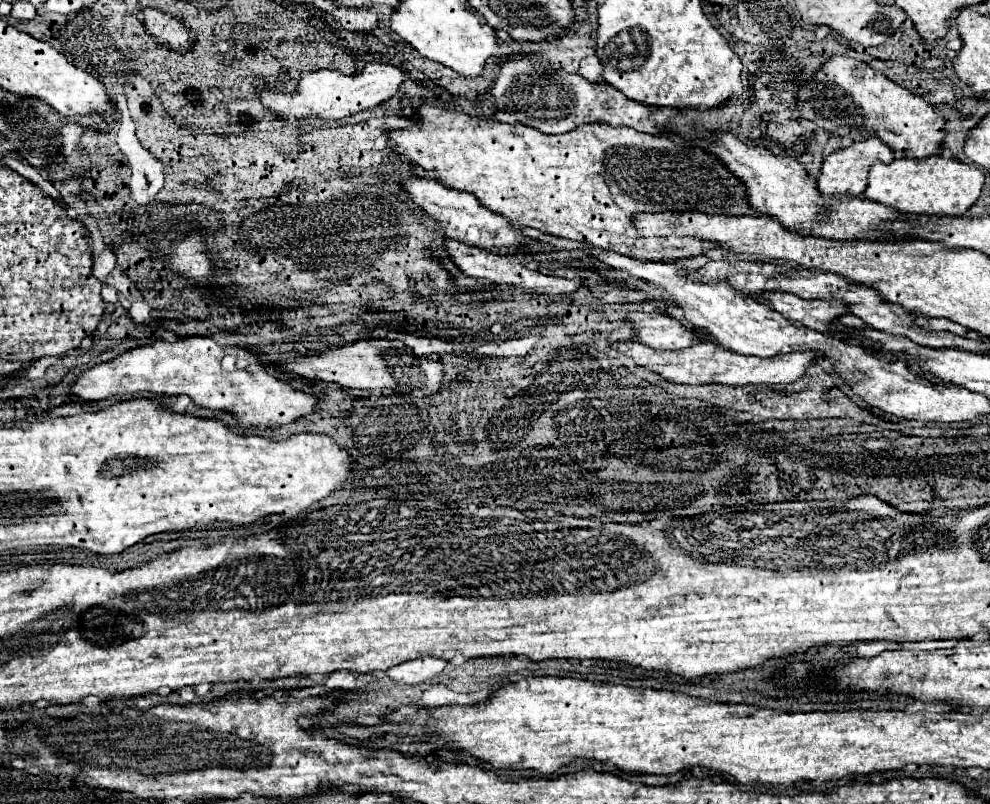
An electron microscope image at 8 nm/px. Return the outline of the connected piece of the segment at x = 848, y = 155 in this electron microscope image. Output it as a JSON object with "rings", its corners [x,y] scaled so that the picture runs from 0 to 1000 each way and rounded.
{"rings":[[[878,170],[874,175],[866,175],[860,183],[847,185],[847,188],[839,190],[837,195],[833,195],[833,200],[829,205],[829,218],[825,223],[825,235],[831,243],[847,243],[847,240],[854,240],[854,243],[870,243],[876,235],[876,215],[878,215],[878,208],[884,200],[900,203],[902,198],[904,198],[902,185],[898,185],[894,178],[890,178],[890,173]]]}

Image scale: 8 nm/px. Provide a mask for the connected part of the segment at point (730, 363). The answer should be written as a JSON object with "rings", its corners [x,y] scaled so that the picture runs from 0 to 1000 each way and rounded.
{"rings":[[[643,424],[639,427],[619,427],[619,432],[635,444],[641,447],[643,454],[649,454],[666,466],[670,466],[674,474],[682,476],[732,476],[732,479],[755,479],[755,476],[801,476],[807,469],[813,466],[813,461],[831,444],[827,437],[813,437],[813,439],[797,439],[797,442],[785,442],[781,447],[765,447],[761,442],[744,442],[732,432],[728,432],[724,424],[714,427],[702,427],[696,434],[688,437],[660,437],[658,432],[652,432]]]}

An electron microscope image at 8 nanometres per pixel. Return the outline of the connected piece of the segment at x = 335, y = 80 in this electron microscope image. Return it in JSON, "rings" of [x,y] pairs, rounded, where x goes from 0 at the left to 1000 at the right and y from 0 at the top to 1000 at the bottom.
{"rings":[[[371,78],[369,86],[363,93],[346,93],[342,88],[332,88],[332,86],[324,86],[324,88],[316,88],[316,91],[306,91],[304,101],[302,101],[302,111],[294,118],[288,116],[272,116],[266,113],[264,116],[264,128],[282,146],[290,146],[290,148],[302,148],[302,146],[326,146],[330,150],[334,148],[344,148],[351,143],[357,143],[361,138],[367,136],[377,136],[379,131],[391,126],[405,106],[407,101],[407,91],[391,78]]]}

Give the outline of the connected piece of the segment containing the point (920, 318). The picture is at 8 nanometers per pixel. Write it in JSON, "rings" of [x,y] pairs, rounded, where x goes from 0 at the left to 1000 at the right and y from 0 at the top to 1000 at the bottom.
{"rings":[[[924,392],[924,402],[934,407],[936,412],[961,412],[963,417],[969,417],[969,419],[975,419],[979,414],[979,409],[971,407],[969,402],[965,399],[959,399],[955,394],[934,394],[934,392]]]}

